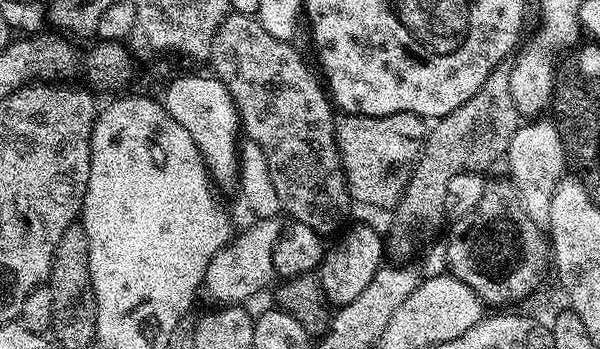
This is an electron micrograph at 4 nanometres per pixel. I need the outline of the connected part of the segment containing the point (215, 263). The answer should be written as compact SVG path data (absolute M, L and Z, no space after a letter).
M279 218L274 219L256 219L252 224L245 229L244 232L237 234L232 242L227 247L218 252L212 258L210 265L204 274L204 281L202 284L203 294L209 295L213 299L213 304L216 305L244 305L247 304L247 299L252 299L264 286L267 285L271 279L274 279L274 272L272 269L272 254L276 248L276 243L280 240L282 234L282 223Z

